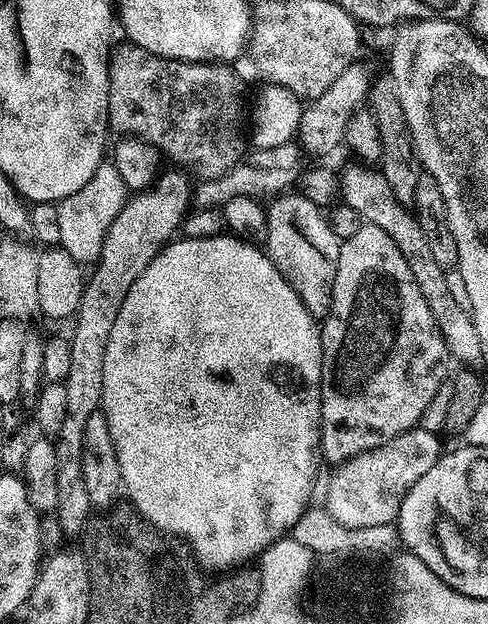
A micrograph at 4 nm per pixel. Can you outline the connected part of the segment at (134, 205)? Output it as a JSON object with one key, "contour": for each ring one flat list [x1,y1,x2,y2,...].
{"contour":[[163,169,146,190,139,190,127,197,124,208,112,220,104,236,98,261,93,263,91,272,85,279,83,295,79,308,72,317,74,331,68,334,71,348,71,363,65,379,68,392,68,409,64,415,64,424,53,439,56,448,56,492,58,505,56,517,63,531,81,531,87,525,89,512,92,512,88,500,88,488,84,488,84,427,88,425,88,416,100,409,102,389,104,388,104,348,108,348,108,336,112,324,116,324,116,315,120,313,120,304,128,296,128,288,136,284,136,276,152,264,152,260,179,233,182,219,192,206,192,182,181,169]]}

